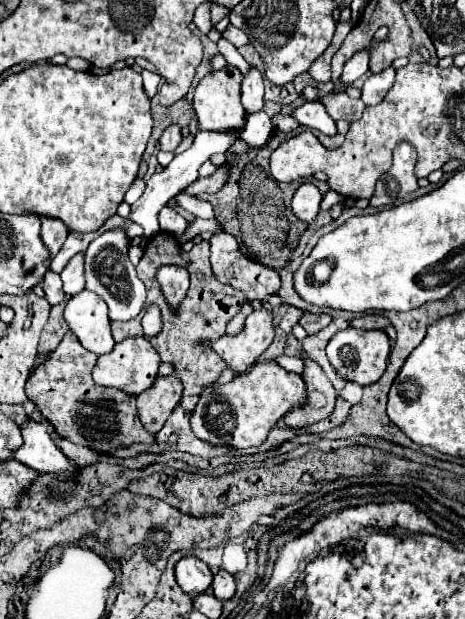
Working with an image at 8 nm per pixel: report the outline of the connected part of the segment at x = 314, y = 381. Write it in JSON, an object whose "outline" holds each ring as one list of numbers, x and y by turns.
{"outline":[[304,359,302,379,306,383,306,403,290,409,284,415,282,423,288,427,308,427,310,423,326,419,326,415,330,415,334,409,336,391,314,359]]}

